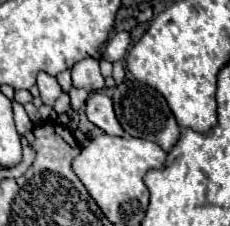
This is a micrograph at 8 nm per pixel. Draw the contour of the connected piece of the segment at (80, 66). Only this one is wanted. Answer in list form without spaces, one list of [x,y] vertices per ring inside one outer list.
[[[86,58],[72,66],[72,86],[84,88],[88,92],[102,92],[104,90],[104,78],[100,74],[98,60]]]

